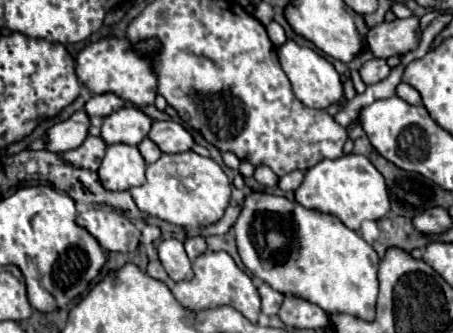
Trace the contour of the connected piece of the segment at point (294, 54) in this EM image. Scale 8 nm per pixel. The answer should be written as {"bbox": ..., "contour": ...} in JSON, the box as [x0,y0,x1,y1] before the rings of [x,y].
{"bbox":[278,40,344,108],"contour":[[[286,40],[282,46],[278,46],[278,58],[280,58],[284,74],[288,76],[290,84],[292,84],[294,96],[308,108],[328,108],[330,104],[340,102],[344,98],[340,74],[336,72],[332,62],[328,58],[320,56],[316,50],[312,50],[308,46],[300,46],[294,40]]]}

